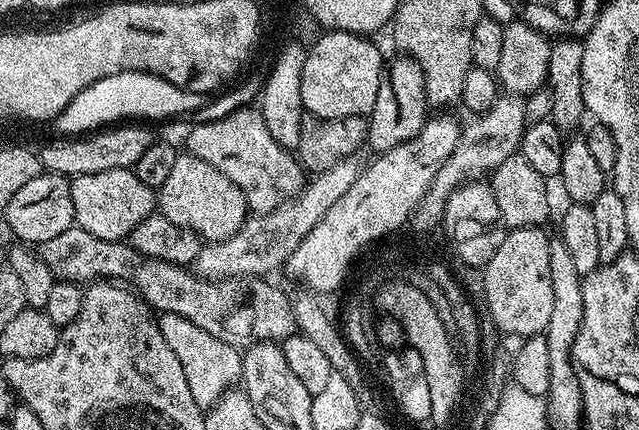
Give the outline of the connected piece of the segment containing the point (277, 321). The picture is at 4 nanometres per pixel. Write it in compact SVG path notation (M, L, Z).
M77 225L64 229L52 241L40 245L44 265L52 269L55 280L63 283L89 285L99 281L113 281L125 285L138 294L149 306L163 315L184 317L212 333L220 341L241 348L243 345L281 341L298 331L294 304L266 277L228 277L203 279L193 270L184 268L172 259L150 259L129 241L104 241L92 237Z

